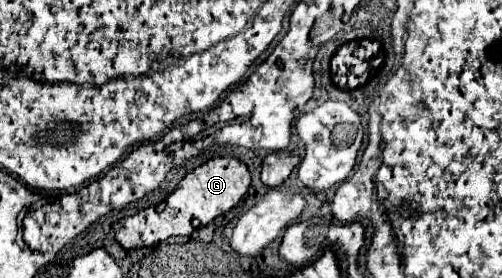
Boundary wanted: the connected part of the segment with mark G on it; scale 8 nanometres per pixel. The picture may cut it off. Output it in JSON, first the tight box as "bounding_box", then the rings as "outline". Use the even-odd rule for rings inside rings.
{"bounding_box":[113,157,251,251],"outline":[[[233,157],[209,159],[207,163],[203,163],[195,171],[191,171],[179,183],[179,187],[167,197],[163,213],[145,209],[133,217],[125,217],[119,223],[115,223],[113,225],[115,239],[123,249],[131,251],[131,249],[141,249],[141,247],[151,247],[153,243],[169,239],[173,235],[191,235],[193,219],[199,219],[201,225],[211,223],[215,217],[219,217],[219,215],[227,213],[231,207],[235,207],[241,201],[241,197],[247,193],[249,185],[251,185],[249,171],[247,171],[245,163],[241,163],[239,159],[233,159]]]}

